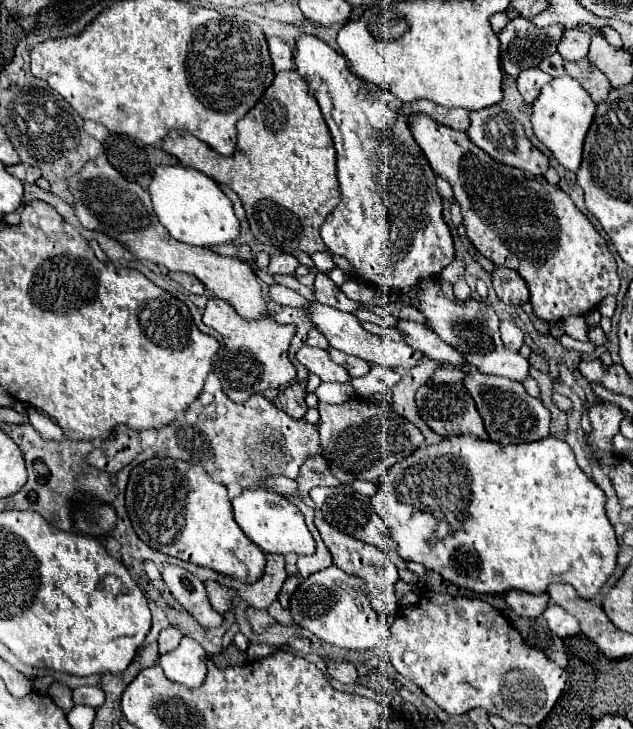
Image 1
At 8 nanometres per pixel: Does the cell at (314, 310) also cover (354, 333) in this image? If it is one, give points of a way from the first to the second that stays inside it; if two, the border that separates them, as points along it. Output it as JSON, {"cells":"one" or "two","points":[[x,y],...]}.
{"cells":"one","points":[[351,322]]}

